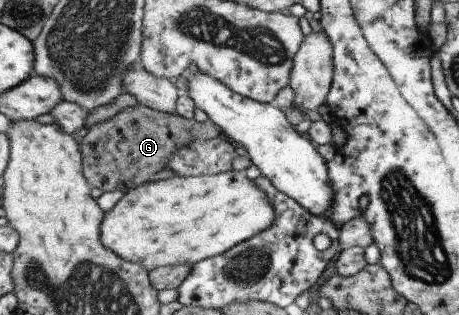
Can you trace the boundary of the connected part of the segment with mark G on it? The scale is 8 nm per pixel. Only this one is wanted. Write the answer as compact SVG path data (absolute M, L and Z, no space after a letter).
M137 106L120 111L112 118L96 123L80 136L85 164L85 176L89 183L102 192L120 190L127 193L164 170L172 160L172 154L196 140L214 140L222 132L209 118L204 122L188 120L165 110Z

